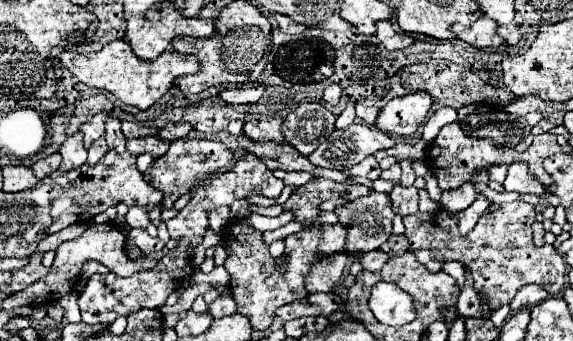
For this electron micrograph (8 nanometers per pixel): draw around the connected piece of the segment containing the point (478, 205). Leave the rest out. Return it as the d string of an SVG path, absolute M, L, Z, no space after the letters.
M478 195L476 201L474 201L470 207L466 207L464 211L458 213L458 229L462 231L462 235L466 235L466 233L470 233L470 231L474 229L474 225L478 223L480 215L484 213L484 209L486 209L488 205L490 205L488 199L486 199L484 195Z

